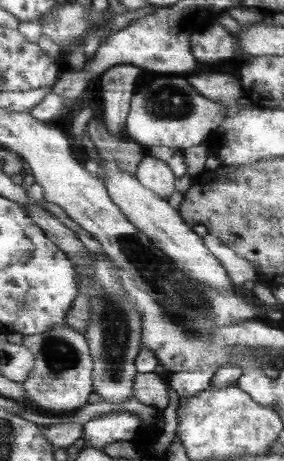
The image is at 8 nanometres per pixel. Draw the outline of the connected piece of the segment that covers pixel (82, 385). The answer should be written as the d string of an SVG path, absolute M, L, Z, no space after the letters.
M61 323L42 334L24 336L22 343L36 357L36 368L22 385L31 403L38 403L43 414L54 415L80 410L90 399L94 389L94 359L89 340L70 325Z

